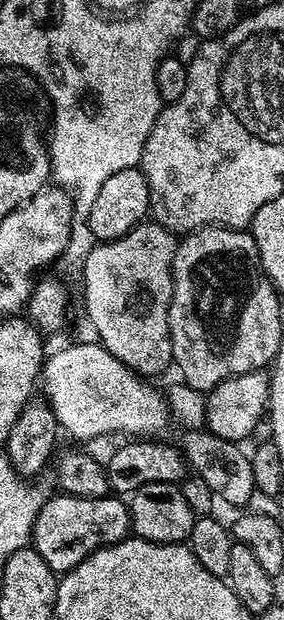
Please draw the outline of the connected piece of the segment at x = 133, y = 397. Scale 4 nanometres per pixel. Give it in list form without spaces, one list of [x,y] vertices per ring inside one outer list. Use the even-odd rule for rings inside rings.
[[[73,342],[73,345],[59,349],[57,352],[48,355],[48,358],[44,361],[43,369],[41,371],[41,388],[43,386],[45,390],[45,400],[54,412],[57,423],[63,432],[67,432],[77,440],[91,440],[97,436],[101,436],[107,432],[111,434],[127,434],[123,436],[132,436],[135,438],[157,438],[167,426],[167,418],[169,419],[169,407],[166,397],[149,383],[150,381],[144,380],[140,375],[131,370],[127,365],[121,364],[119,360],[108,350],[103,347],[102,343],[96,342]]]

